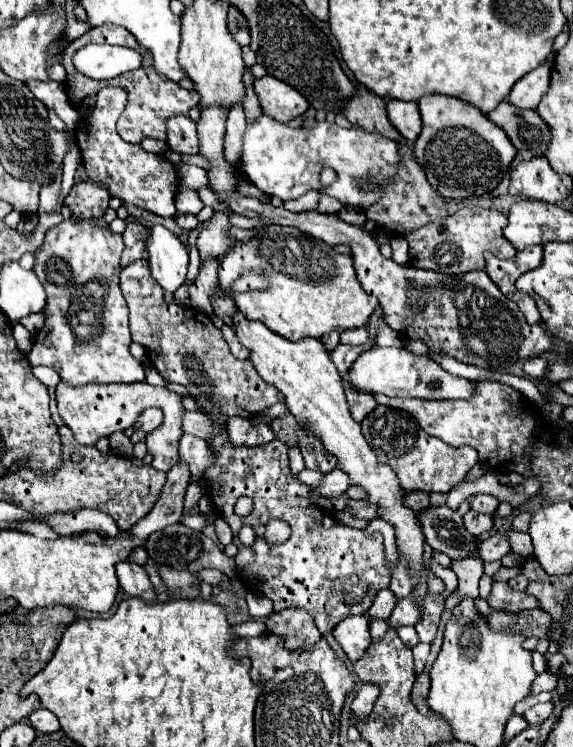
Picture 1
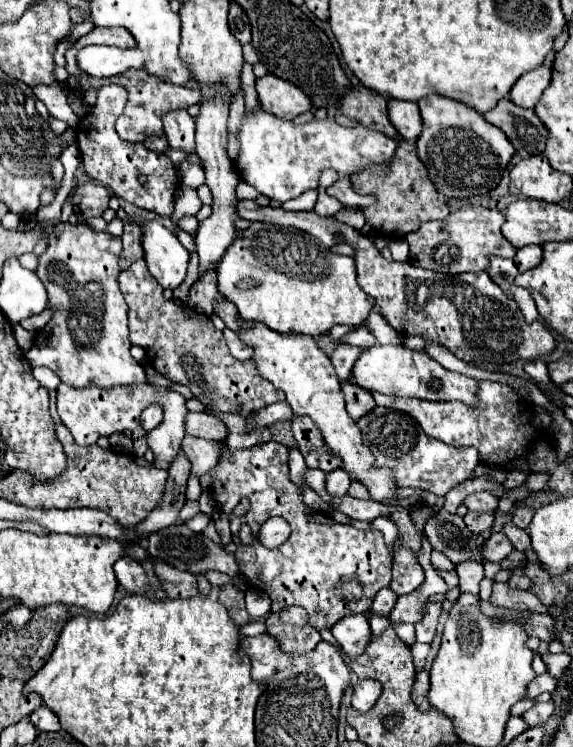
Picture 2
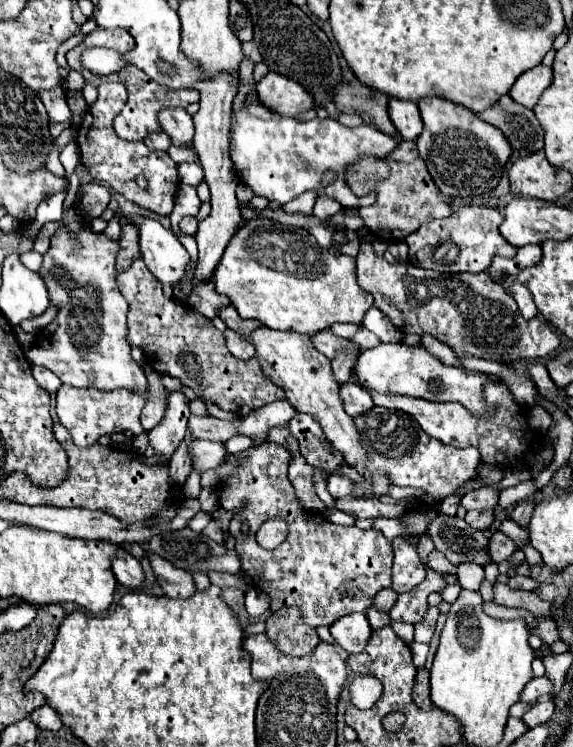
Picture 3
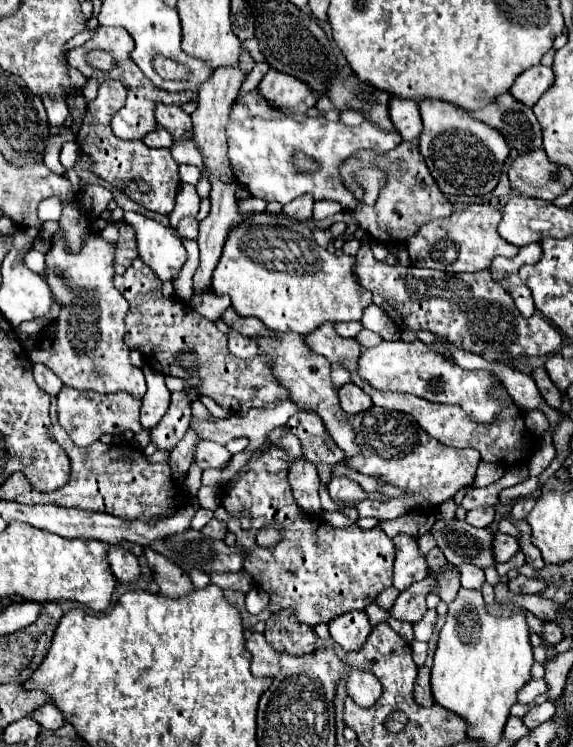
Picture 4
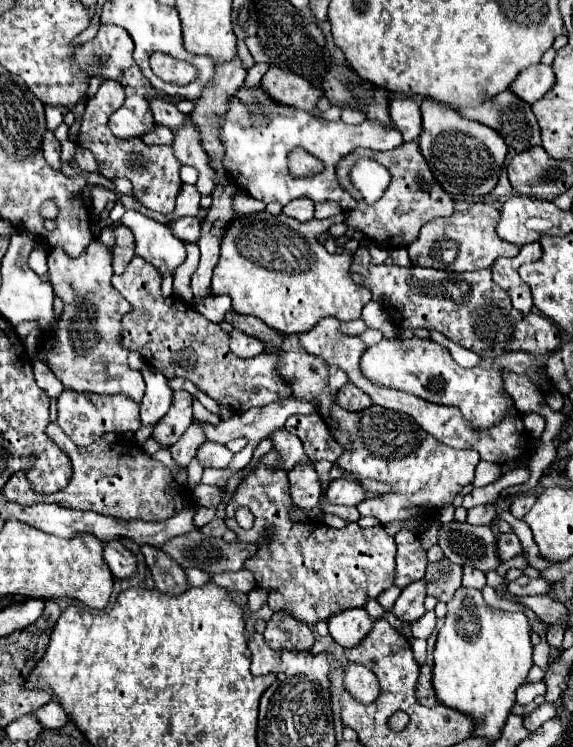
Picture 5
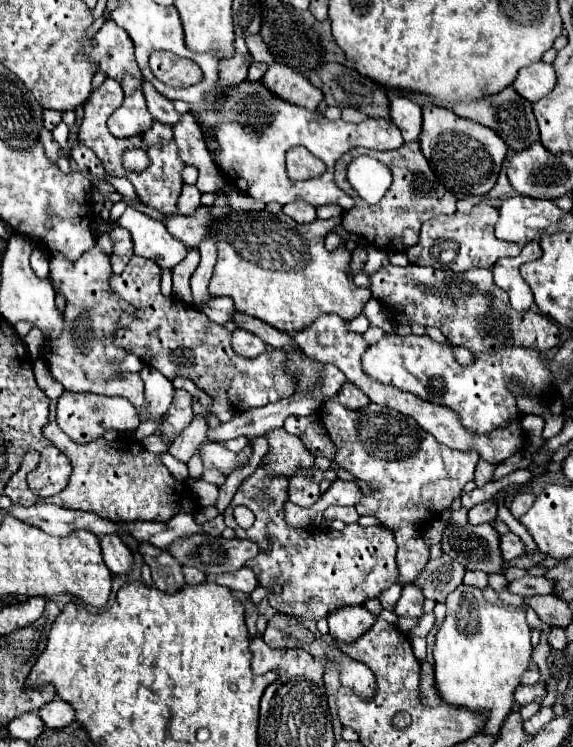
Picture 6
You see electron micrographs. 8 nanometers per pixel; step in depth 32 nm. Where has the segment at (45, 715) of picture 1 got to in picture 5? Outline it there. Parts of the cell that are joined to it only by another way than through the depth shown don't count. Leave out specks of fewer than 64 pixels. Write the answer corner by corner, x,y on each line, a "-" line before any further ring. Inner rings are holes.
56,700
44,704
40,710
36,710
36,718
42,722
44,728
54,728
54,730
62,728
64,724
70,722
66,708
62,708
62,704

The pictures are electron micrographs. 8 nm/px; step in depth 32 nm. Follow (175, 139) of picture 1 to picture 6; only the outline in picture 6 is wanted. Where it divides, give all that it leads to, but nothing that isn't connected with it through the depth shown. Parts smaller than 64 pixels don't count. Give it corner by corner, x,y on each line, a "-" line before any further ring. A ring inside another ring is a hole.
142,80
142,90
144,90
144,98
146,98
146,104
148,104
148,110
150,114
154,116
154,120
158,122
164,122
164,124
170,124
174,126
178,122
178,112
174,110
172,102
164,96
160,96
160,92
152,86
152,82
148,80

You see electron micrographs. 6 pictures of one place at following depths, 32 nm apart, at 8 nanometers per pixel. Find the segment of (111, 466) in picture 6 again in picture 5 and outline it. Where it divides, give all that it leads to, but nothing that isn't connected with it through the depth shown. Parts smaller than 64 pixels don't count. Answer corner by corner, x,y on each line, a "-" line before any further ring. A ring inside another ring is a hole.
50,422
46,434
58,448
70,458
72,462
72,478
68,486
56,494
40,496
32,492
23,471
12,475
2,488
2,494
10,502
18,502
24,506
38,504
38,502
54,502
60,506
70,506
78,510
92,510
104,516
112,516
118,520
168,520
176,512
192,506
192,496
189,496
183,486
180,486
170,470
154,460
152,454
144,452
134,440
118,440
114,444
106,444
102,438
90,446
76,446
72,440
62,432
56,422

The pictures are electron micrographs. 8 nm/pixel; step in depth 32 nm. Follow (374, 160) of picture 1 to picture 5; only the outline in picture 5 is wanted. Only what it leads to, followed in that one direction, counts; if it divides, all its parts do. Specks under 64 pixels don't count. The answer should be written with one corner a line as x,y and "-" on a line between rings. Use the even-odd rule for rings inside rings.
240,86
240,90
228,102
228,112
220,120
220,140
224,146
222,164
234,184
256,200
262,200
266,204
280,202
282,206
296,198
308,198
314,204
338,202
346,212
352,210
356,206
354,198
338,186
338,180
334,176
338,160
360,146
370,150
390,150
392,146
400,146
400,142
404,142
398,130
388,128
382,122
364,120
358,126
344,124
342,120
330,122
306,110
290,108
272,100
262,86
-
296,146
304,148
324,162
324,172
320,176
292,178
288,174
286,156

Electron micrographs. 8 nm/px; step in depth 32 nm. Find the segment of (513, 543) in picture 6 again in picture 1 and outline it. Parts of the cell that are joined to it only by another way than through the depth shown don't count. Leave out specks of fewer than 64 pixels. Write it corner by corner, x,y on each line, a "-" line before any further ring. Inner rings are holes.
492,534
490,538
484,538
480,542
480,558
484,562
502,560
506,554
510,554
510,542
504,534

